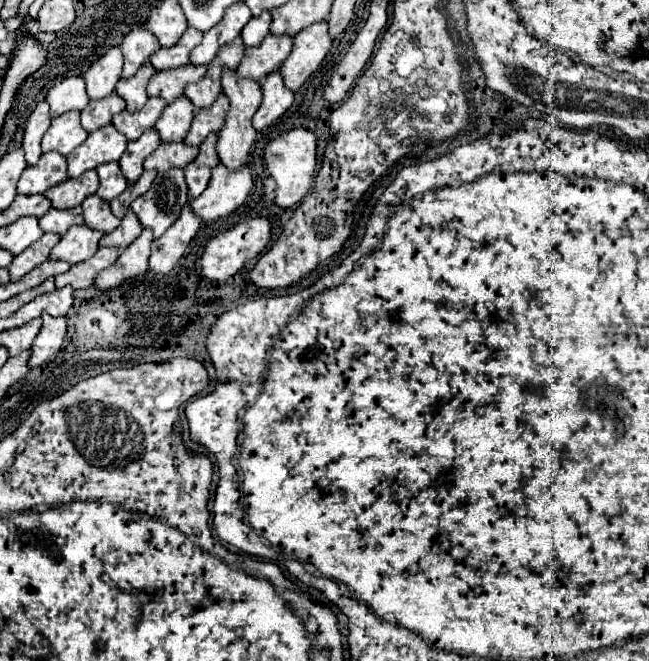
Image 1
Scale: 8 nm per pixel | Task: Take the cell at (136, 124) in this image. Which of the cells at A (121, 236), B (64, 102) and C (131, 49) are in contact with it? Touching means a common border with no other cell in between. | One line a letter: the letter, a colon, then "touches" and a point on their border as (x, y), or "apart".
A: apart
B: apart
C: apart

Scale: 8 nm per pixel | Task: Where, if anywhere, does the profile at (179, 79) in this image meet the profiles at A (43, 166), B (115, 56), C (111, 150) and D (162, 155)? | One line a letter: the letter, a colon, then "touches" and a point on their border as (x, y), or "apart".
A: apart
B: apart
C: apart
D: apart

